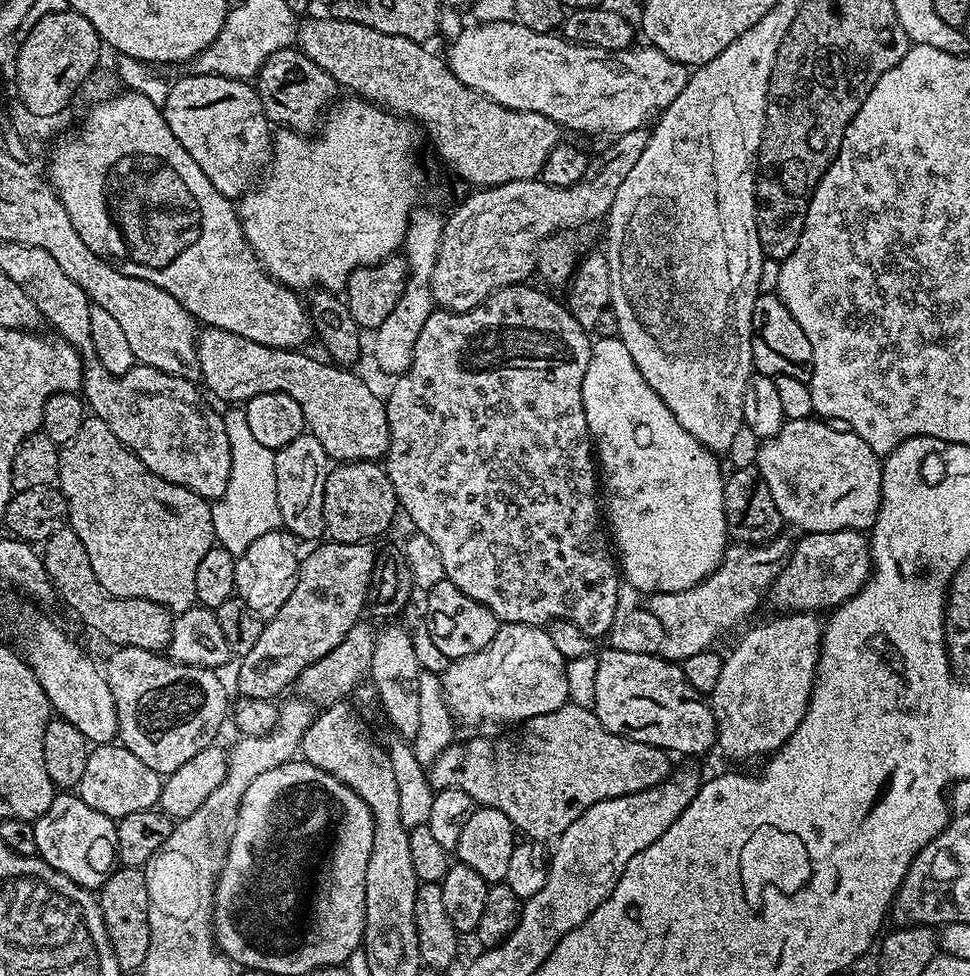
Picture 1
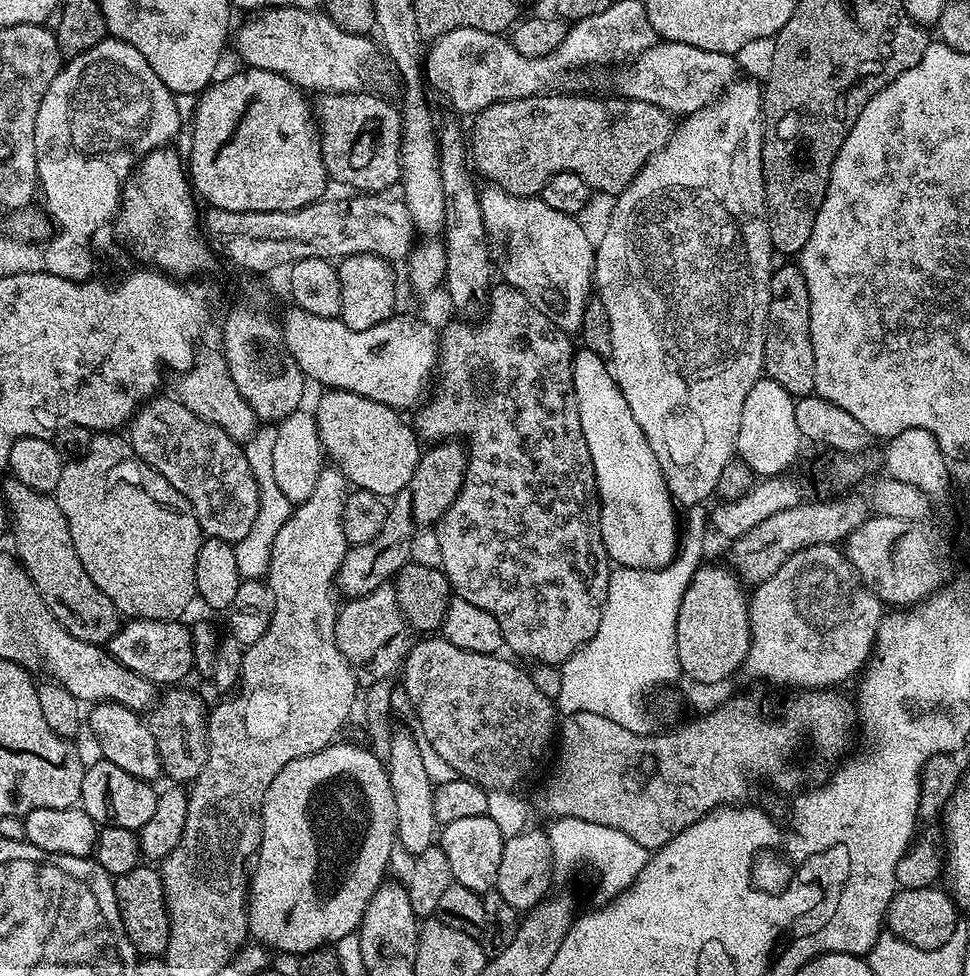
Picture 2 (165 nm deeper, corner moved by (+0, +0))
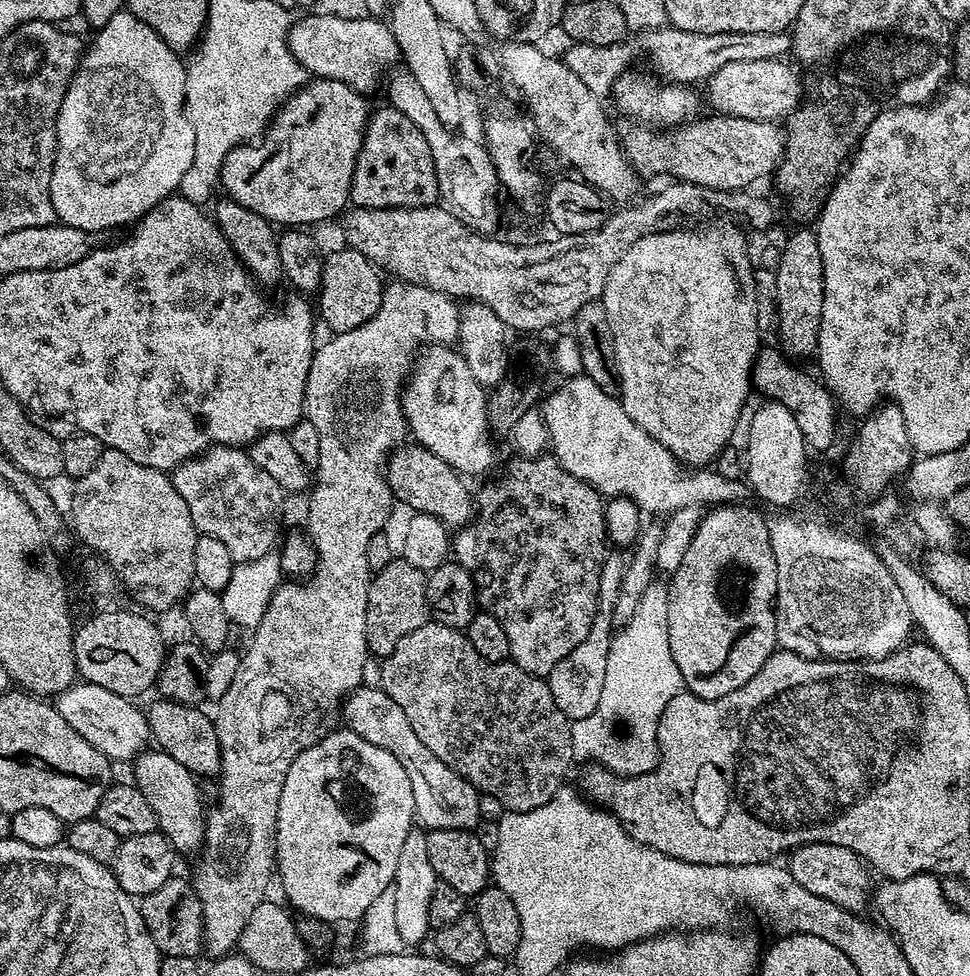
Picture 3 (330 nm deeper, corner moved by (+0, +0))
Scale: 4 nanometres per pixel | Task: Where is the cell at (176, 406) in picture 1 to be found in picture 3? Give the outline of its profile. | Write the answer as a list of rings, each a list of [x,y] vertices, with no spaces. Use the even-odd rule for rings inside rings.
[[[218,444],[207,448],[199,456],[194,456],[173,468],[170,479],[174,490],[182,494],[182,502],[190,506],[190,518],[194,518],[197,533],[218,538],[218,542],[223,542],[226,550],[230,550],[230,558],[236,564],[262,558],[262,554],[277,547],[282,536],[280,519],[284,516],[286,493],[278,486],[278,482],[274,482],[274,478],[270,478],[270,474],[266,474],[266,470],[262,470],[252,461],[251,455],[243,447]]]

